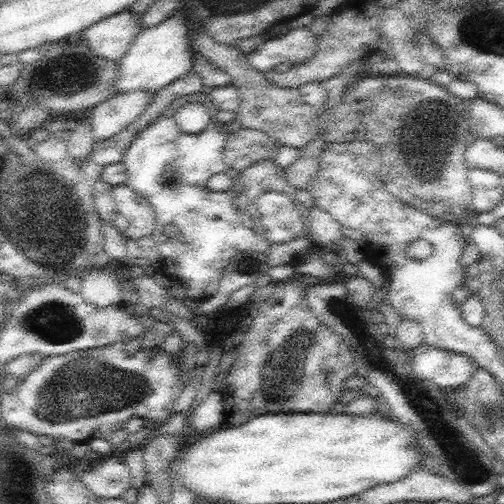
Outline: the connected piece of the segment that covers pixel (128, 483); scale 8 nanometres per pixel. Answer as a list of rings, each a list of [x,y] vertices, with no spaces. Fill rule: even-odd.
[[[108,456],[90,472],[83,472],[78,476],[88,490],[101,499],[122,497],[133,486],[129,466],[121,456]]]

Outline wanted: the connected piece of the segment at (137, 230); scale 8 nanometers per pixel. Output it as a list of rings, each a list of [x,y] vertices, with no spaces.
[[[127,184],[114,186],[113,196],[118,204],[118,212],[130,220],[130,228],[126,230],[129,242],[135,243],[140,238],[153,234],[157,224],[156,216],[146,198],[132,191]]]

